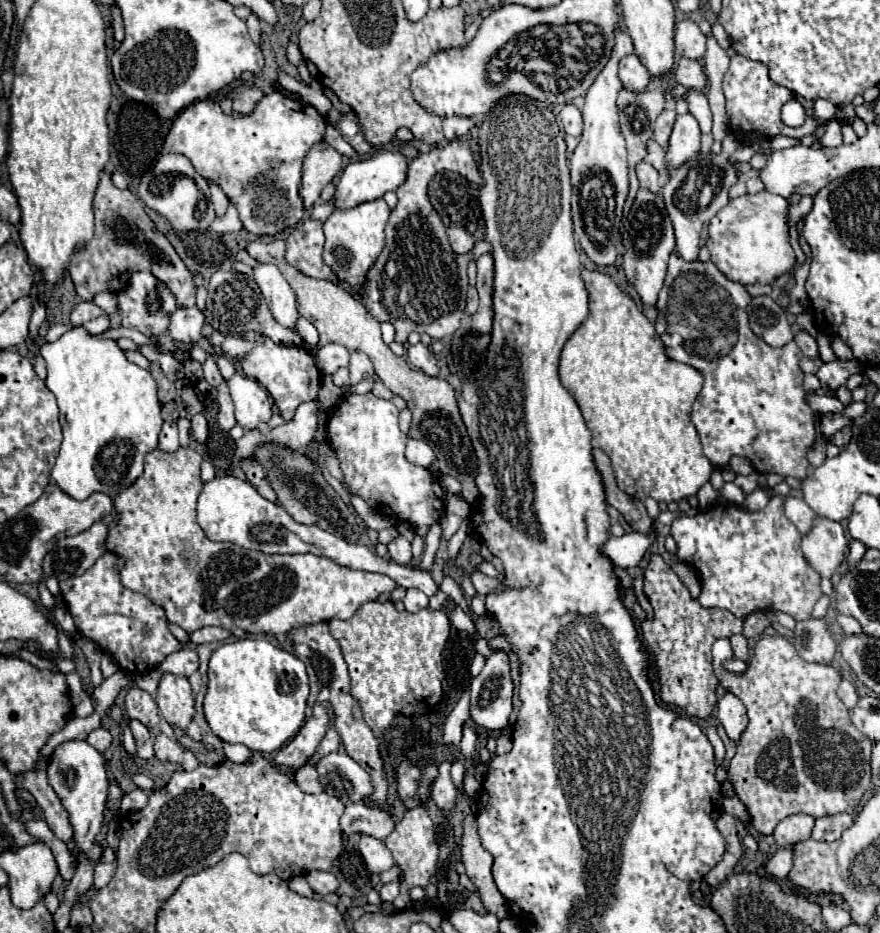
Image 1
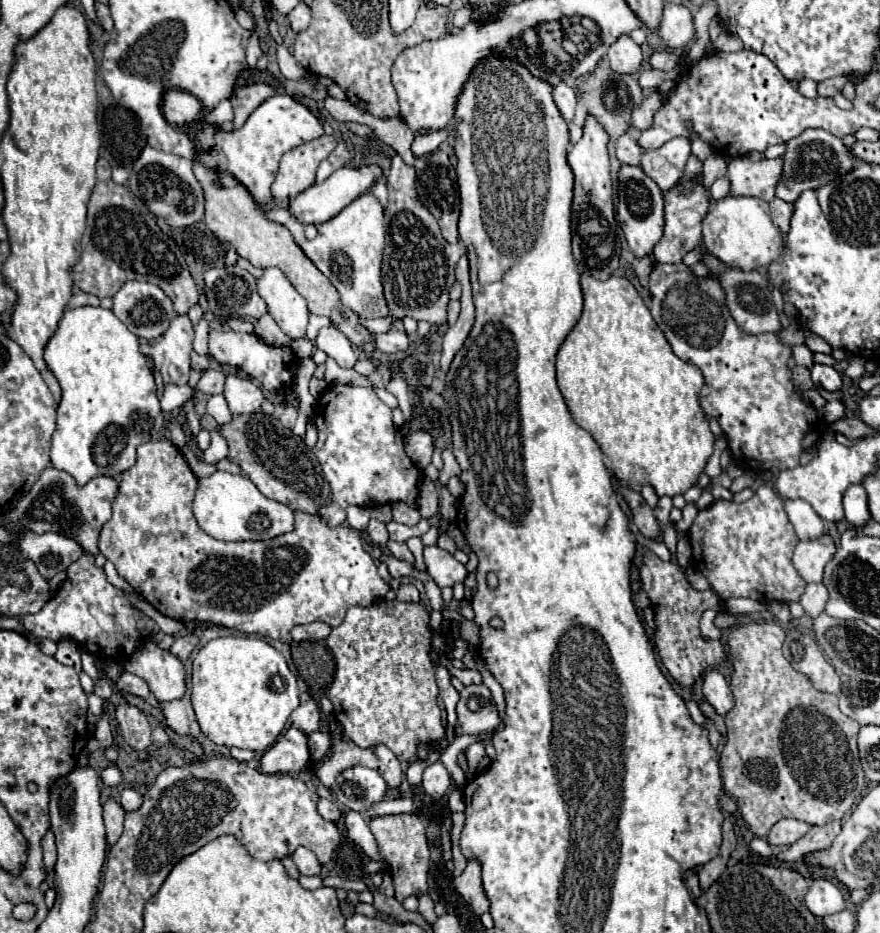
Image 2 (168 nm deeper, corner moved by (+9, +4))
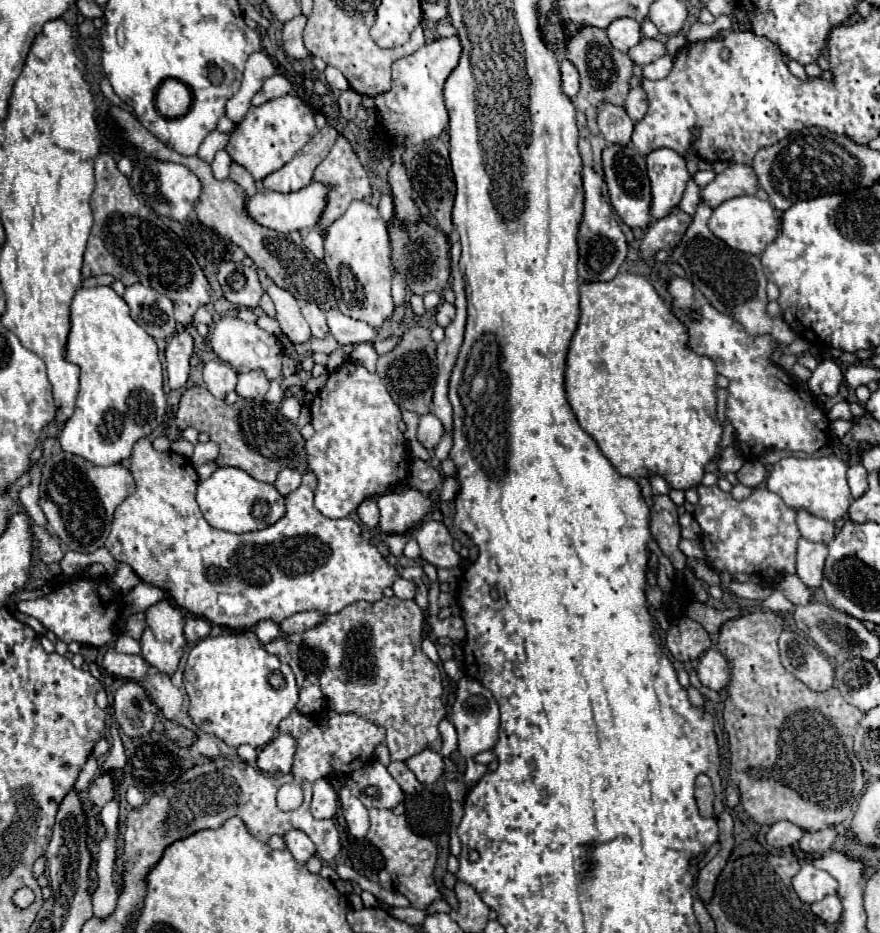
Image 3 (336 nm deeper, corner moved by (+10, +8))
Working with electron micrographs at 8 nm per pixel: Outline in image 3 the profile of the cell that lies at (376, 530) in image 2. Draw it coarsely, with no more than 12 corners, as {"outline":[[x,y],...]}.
{"outline":[[372,498],[358,506],[358,516],[368,528],[376,528],[380,510]]}

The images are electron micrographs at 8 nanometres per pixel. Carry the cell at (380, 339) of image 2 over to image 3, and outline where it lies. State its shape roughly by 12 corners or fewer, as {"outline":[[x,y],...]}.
{"outline":[[328,310],[332,336],[340,344],[372,344],[378,328]]}

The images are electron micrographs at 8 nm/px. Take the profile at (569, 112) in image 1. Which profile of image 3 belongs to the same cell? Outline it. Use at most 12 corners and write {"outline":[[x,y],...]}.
{"outline":[[560,62],[562,92],[574,98],[580,88],[580,78],[574,64]]}

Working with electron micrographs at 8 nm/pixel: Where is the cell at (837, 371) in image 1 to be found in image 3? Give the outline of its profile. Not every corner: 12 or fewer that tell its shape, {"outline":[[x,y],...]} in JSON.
{"outline":[[822,360],[808,380],[818,396],[836,396],[842,370],[834,360]]}

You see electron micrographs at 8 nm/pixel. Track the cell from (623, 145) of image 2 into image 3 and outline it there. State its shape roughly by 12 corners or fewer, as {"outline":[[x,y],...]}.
{"outline":[[600,104],[598,126],[608,144],[630,144],[632,120],[614,104]]}

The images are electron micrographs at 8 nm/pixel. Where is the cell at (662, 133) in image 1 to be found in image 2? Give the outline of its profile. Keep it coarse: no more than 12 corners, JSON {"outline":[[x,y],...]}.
{"outline":[[659,92],[645,96],[633,108],[631,126],[637,130],[653,124],[663,98]]}

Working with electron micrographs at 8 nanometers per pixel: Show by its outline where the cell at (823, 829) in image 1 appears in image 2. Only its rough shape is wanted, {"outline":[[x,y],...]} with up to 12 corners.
{"outline":[[831,820],[811,830],[777,858],[797,862],[805,854],[829,848],[841,832]]}

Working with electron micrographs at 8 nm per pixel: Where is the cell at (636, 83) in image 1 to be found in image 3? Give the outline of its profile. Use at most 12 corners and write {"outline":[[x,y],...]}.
{"outline":[[632,18],[614,20],[606,34],[620,52],[634,48],[642,34]]}

